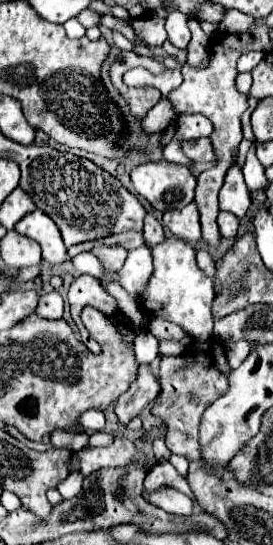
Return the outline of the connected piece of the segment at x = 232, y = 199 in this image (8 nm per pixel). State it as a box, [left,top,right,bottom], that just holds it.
[218,166,250,218]

